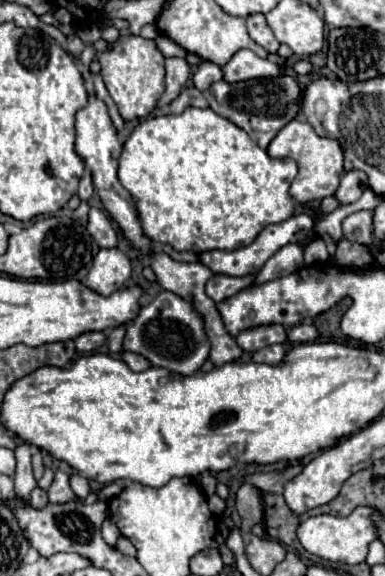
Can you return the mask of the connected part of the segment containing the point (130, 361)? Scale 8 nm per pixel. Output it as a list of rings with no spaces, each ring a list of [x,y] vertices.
[[[123,352],[121,358],[127,362],[127,366],[135,372],[141,372],[141,370],[149,370],[151,368],[151,362],[147,358],[143,358],[141,354],[135,354],[135,352]]]

